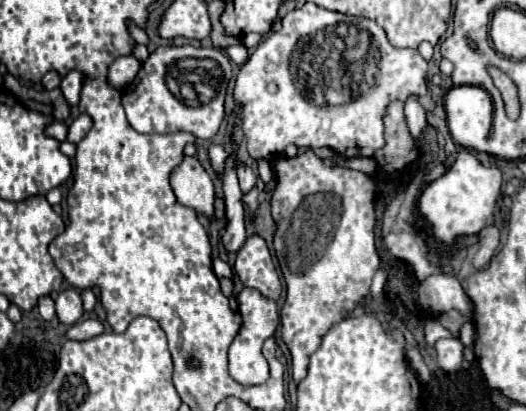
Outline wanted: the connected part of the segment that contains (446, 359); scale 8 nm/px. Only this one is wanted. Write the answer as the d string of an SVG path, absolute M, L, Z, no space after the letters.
M453 339L437 341L435 353L437 353L437 367L441 371L451 373L451 371L459 369L459 365L463 361L463 343L461 341L453 341Z

